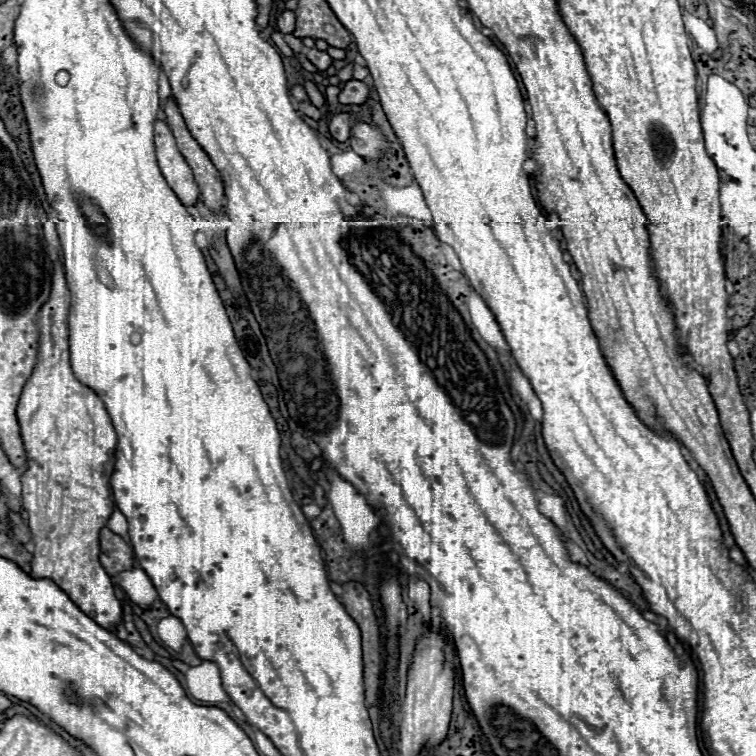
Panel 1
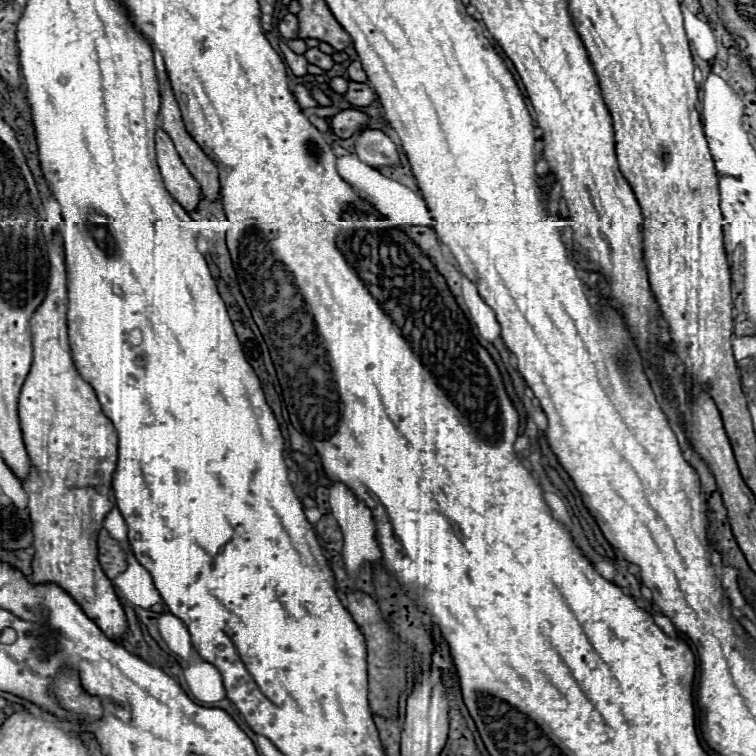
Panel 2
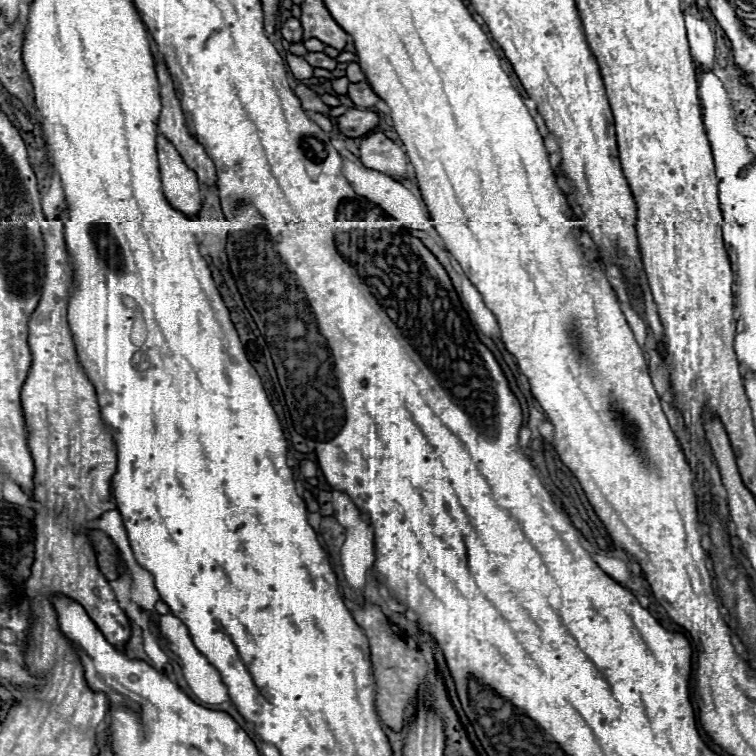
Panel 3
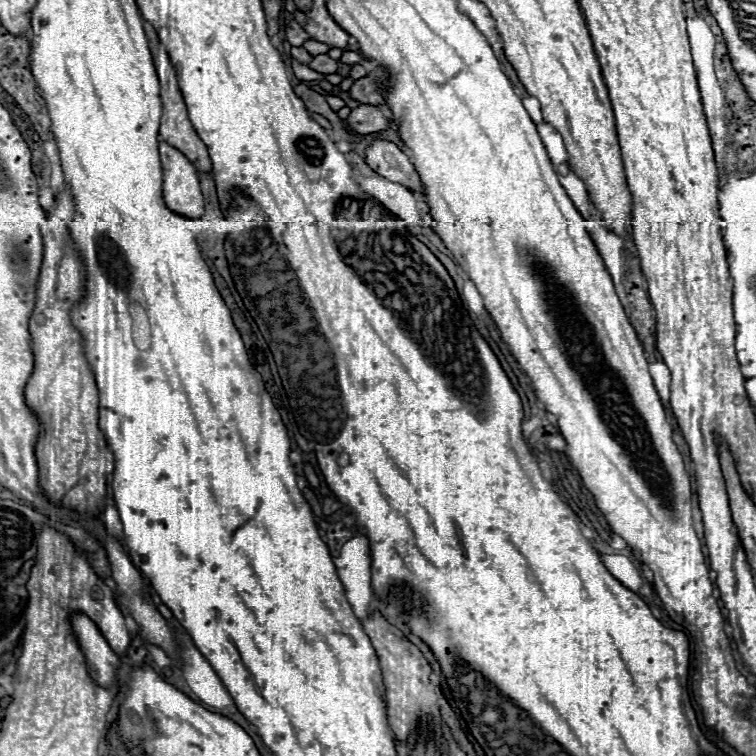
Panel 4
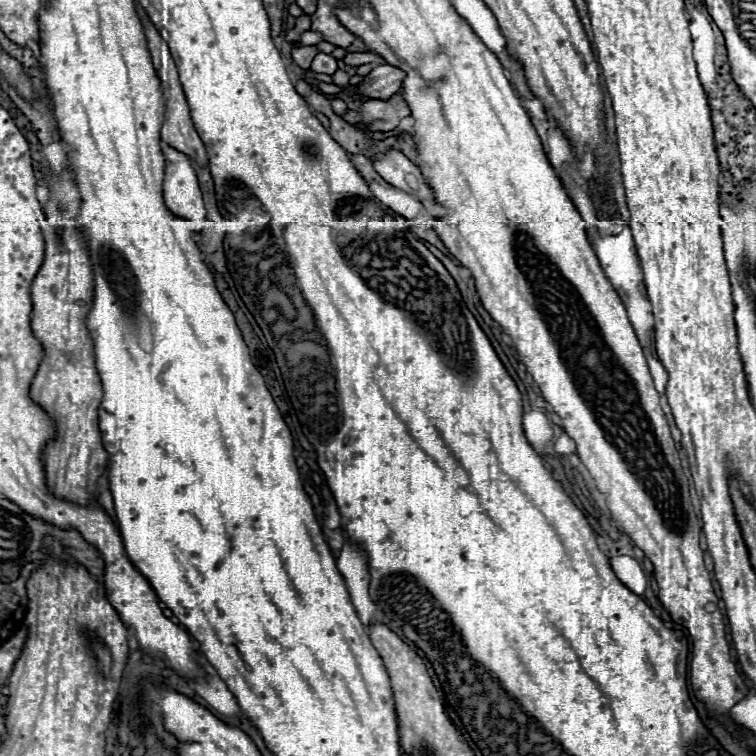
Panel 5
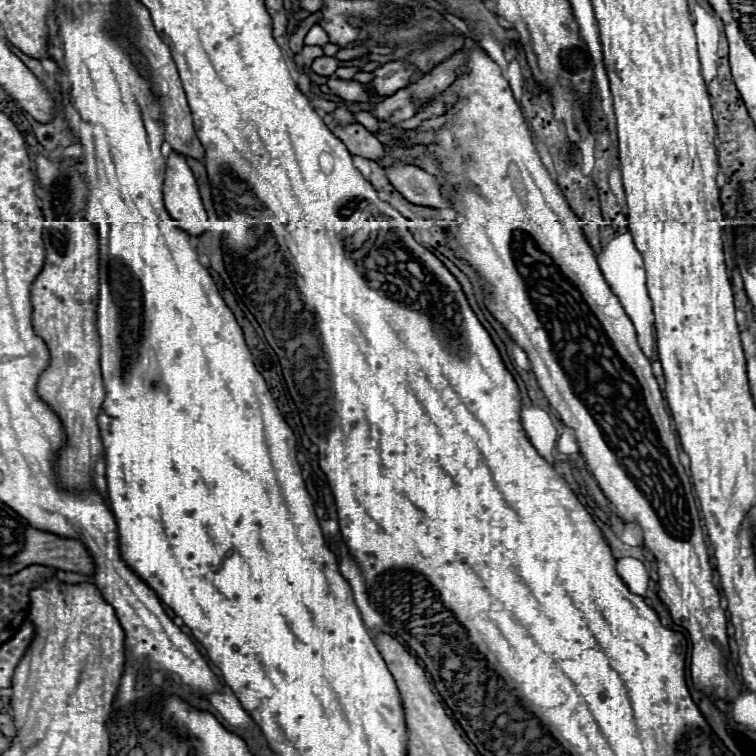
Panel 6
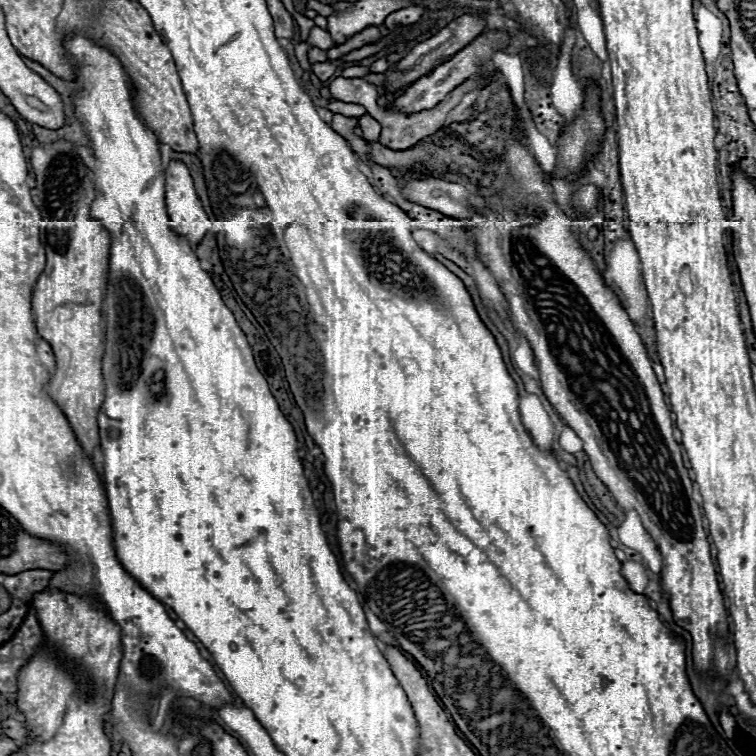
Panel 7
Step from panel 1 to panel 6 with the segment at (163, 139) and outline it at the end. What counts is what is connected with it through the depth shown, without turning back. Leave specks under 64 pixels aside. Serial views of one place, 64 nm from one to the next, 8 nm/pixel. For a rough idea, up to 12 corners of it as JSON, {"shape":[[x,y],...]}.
{"shape":[[170,152],[164,204],[190,236],[212,224],[196,178],[178,152]]}

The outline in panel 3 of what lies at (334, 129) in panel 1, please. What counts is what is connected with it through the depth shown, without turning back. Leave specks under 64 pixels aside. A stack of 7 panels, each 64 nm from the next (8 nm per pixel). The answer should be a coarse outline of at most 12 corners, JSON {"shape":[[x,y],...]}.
{"shape":[[348,108],[336,118],[338,132],[364,136],[378,126],[378,114]]}

